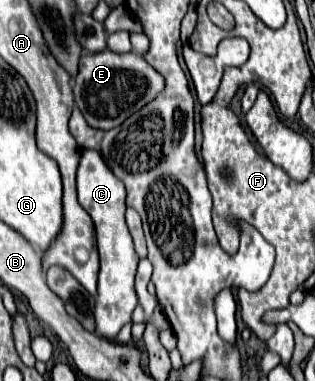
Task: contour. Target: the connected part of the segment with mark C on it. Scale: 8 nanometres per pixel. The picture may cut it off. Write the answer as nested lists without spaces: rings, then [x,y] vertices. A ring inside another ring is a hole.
[[[84,151],[78,165],[78,201],[88,211],[96,227],[96,241],[100,251],[100,275],[98,275],[98,297],[94,307],[96,335],[114,339],[120,329],[130,323],[130,315],[138,305],[134,291],[134,277],[138,267],[138,255],[132,245],[132,237],[124,223],[124,185],[114,177],[98,151]]]

